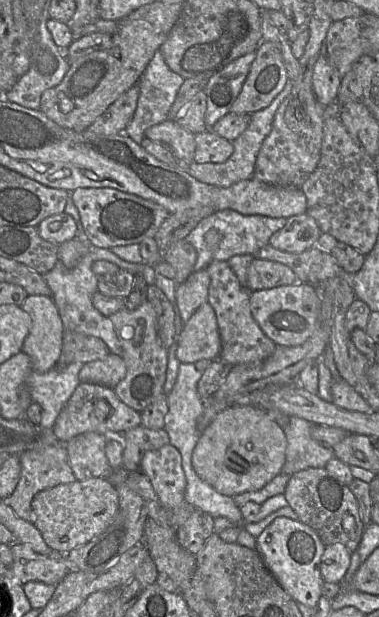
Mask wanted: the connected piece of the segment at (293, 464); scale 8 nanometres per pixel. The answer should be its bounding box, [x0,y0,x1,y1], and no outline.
[281,417,336,476]

